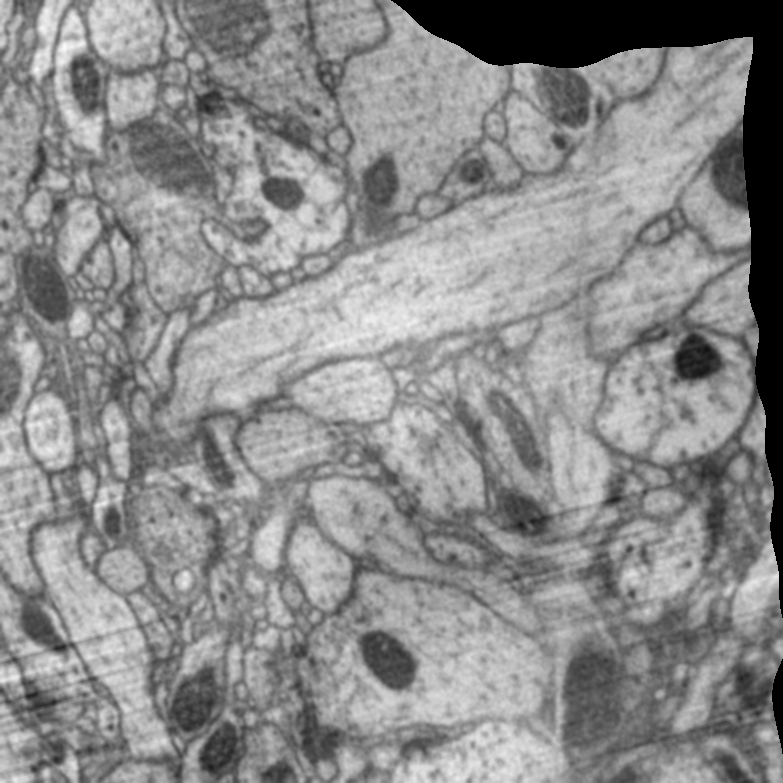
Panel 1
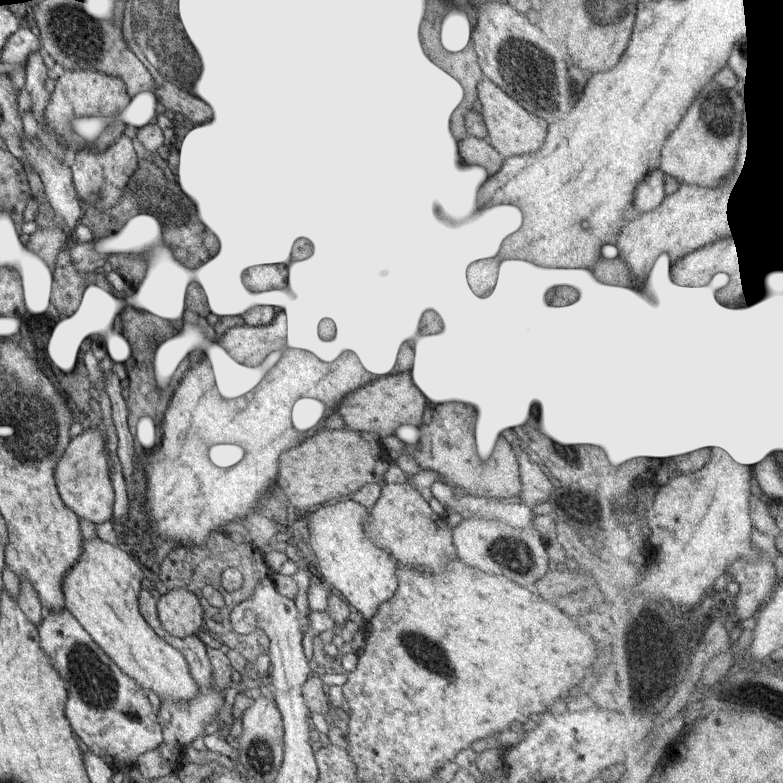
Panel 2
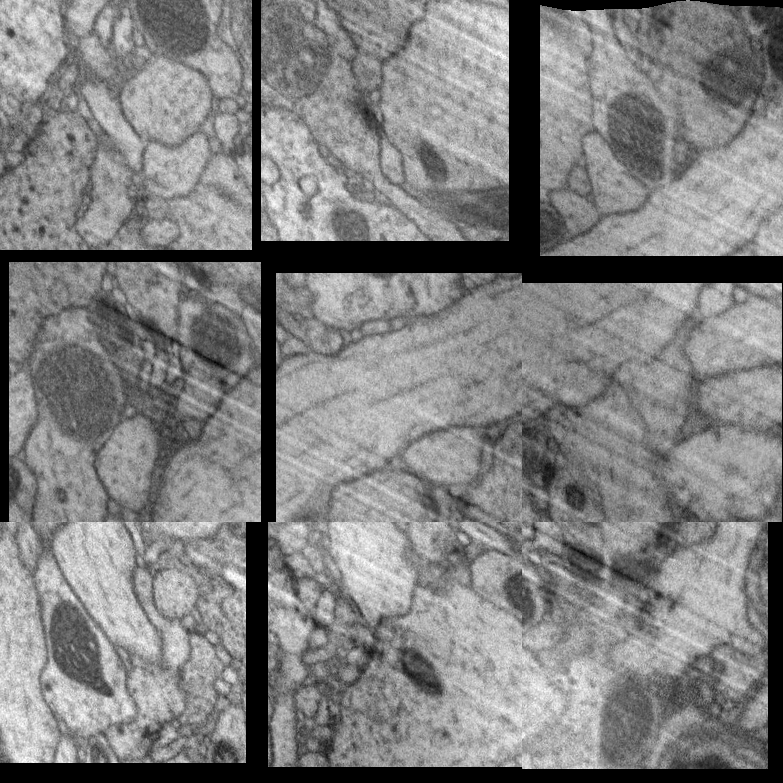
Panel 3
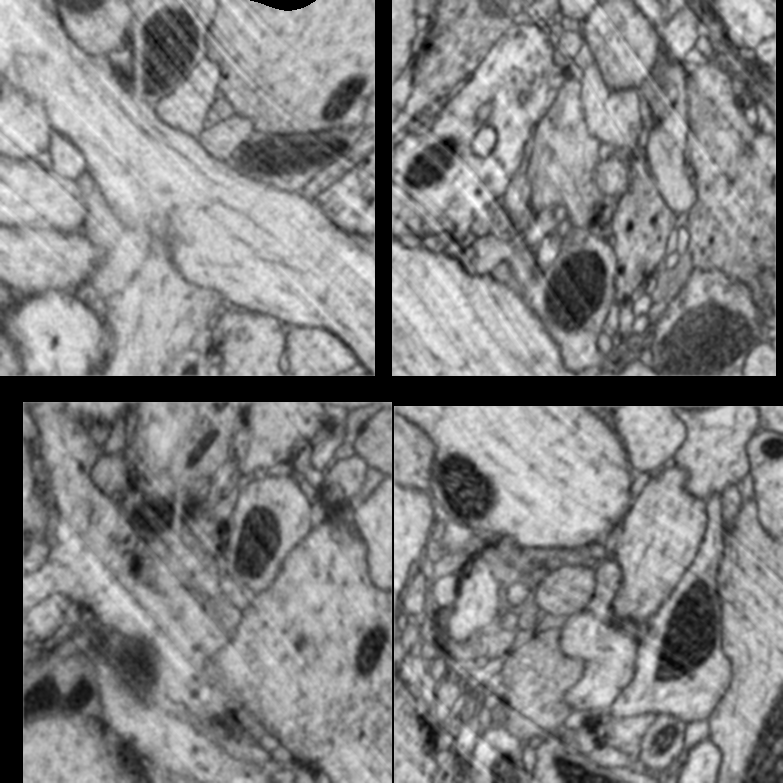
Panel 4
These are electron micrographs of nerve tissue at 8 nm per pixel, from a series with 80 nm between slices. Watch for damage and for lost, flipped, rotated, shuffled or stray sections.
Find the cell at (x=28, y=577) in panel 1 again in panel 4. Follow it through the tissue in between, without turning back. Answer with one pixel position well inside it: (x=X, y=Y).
(x=702, y=341)

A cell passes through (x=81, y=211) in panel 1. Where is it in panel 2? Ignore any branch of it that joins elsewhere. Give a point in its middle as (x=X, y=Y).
(x=88, y=257)

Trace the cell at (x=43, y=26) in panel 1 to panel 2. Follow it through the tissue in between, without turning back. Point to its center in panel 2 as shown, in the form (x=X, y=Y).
(x=15, y=54)

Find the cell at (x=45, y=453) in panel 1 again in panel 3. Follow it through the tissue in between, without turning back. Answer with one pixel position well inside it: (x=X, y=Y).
(x=126, y=464)

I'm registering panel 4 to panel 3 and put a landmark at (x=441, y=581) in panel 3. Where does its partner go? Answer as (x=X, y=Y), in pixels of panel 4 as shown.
(x=338, y=534)

